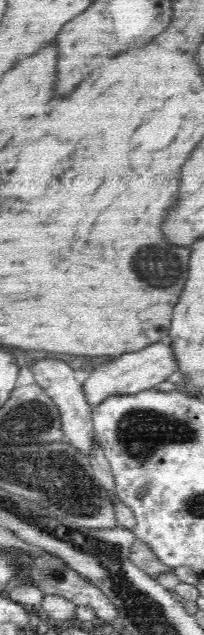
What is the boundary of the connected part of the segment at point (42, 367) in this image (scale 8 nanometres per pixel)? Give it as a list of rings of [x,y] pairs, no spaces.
[[[40,360],[30,364],[35,383],[41,386],[45,393],[54,401],[62,419],[62,433],[68,438],[68,443],[78,448],[83,455],[90,455],[98,445],[97,433],[93,424],[93,406],[85,399],[82,384],[74,377],[75,370],[68,363],[58,360]]]

